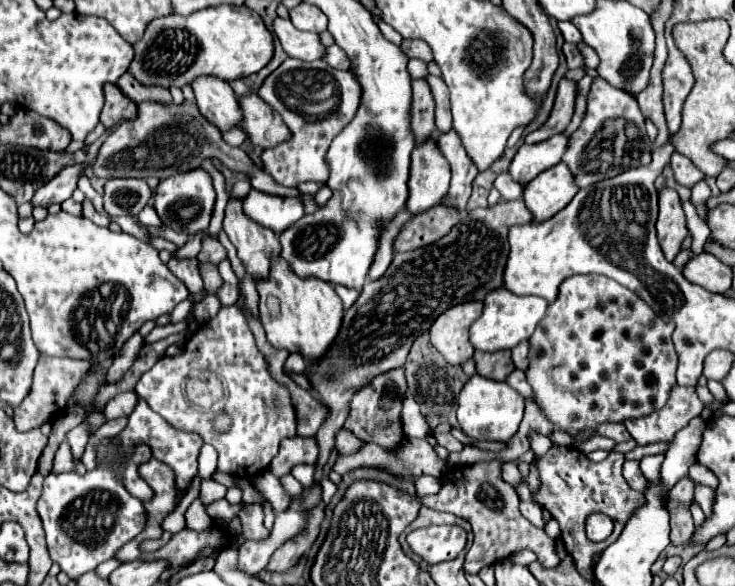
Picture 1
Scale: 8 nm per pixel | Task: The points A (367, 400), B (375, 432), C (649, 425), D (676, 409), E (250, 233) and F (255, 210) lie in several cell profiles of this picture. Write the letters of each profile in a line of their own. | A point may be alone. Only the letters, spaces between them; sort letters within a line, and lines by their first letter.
A B
C D
E
F

